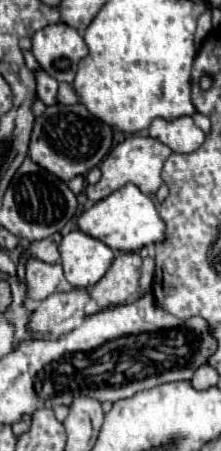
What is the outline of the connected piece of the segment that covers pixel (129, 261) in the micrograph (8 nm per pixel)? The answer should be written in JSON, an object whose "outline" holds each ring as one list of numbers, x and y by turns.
{"outline":[[124,252,114,258,110,270,90,288,90,296,96,300,98,308,110,308,124,304,126,298,138,292,142,258,136,252]]}

